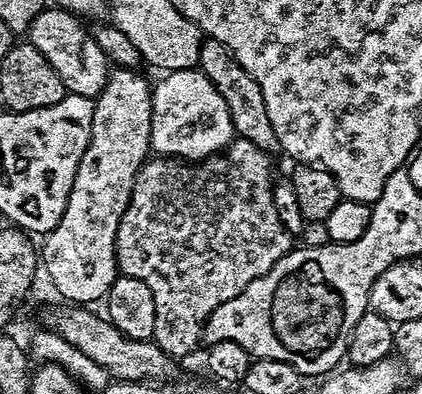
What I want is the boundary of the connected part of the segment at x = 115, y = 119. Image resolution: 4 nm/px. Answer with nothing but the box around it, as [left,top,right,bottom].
[40,66,152,306]

